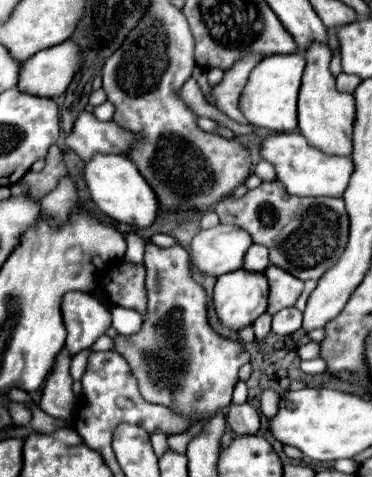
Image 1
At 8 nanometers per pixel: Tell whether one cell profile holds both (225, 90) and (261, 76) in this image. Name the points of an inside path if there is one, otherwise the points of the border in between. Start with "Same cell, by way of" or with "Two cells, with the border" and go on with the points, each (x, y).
Two cells, with the border (248, 123), (248, 120), (240, 111), (239, 100), (243, 90), (246, 88), (251, 72), (263, 58)

